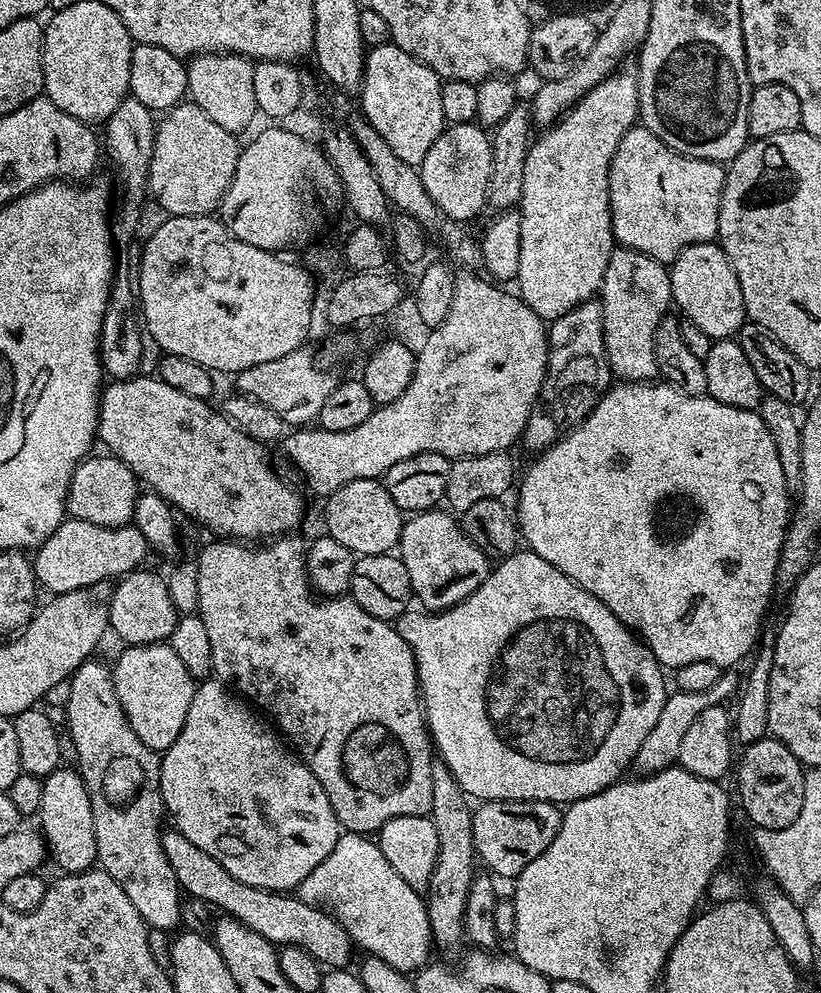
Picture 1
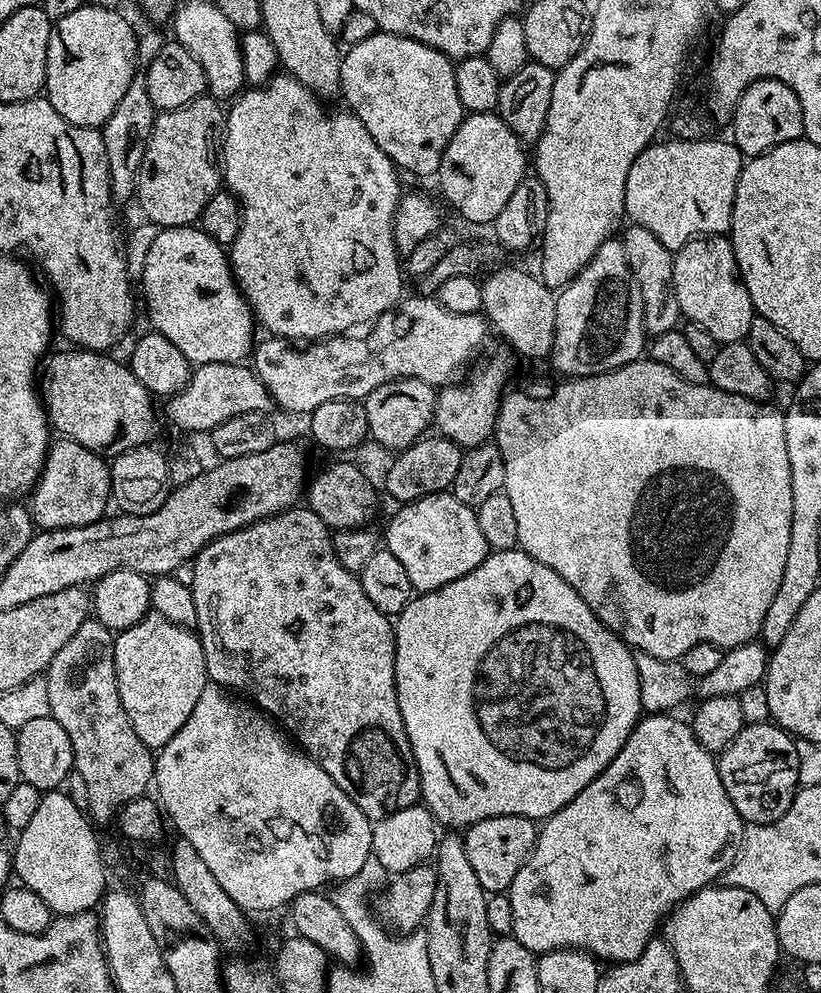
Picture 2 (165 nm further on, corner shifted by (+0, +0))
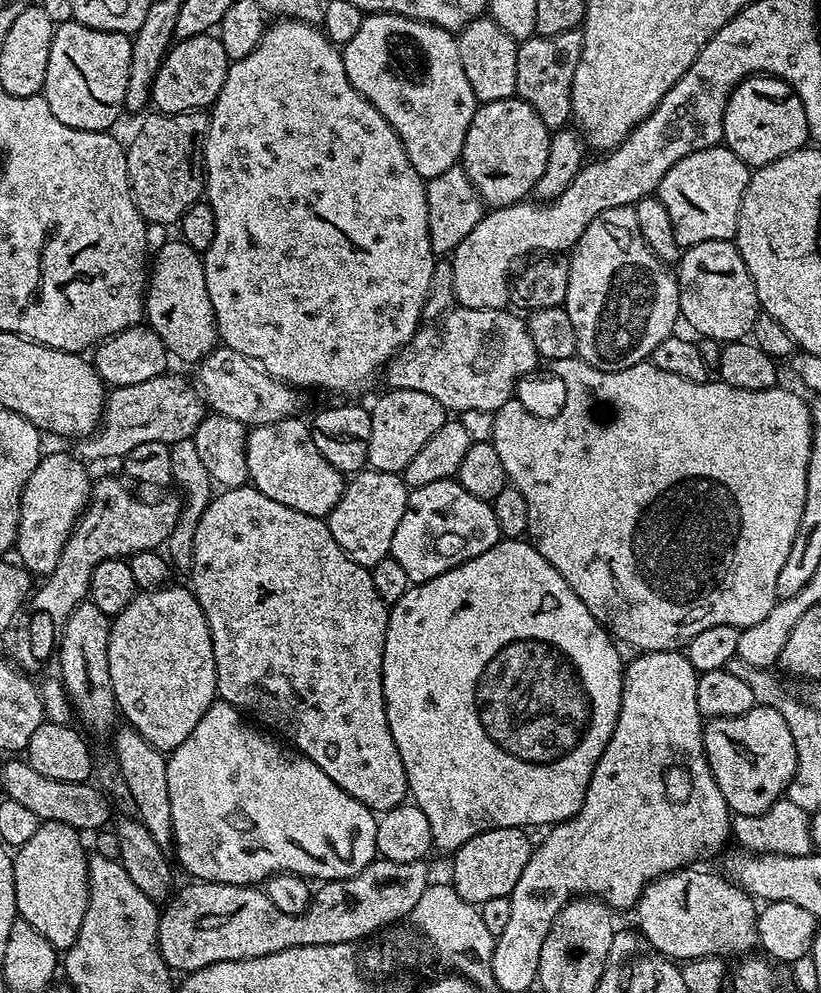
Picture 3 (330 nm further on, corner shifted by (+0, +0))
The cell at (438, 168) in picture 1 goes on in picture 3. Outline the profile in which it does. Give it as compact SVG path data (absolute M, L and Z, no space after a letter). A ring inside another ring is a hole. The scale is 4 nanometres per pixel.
M513 98L480 104L470 122L470 130L466 130L460 164L485 205L505 208L533 195L542 170L546 170L551 141L552 132L546 122L538 118L534 106L525 100Z

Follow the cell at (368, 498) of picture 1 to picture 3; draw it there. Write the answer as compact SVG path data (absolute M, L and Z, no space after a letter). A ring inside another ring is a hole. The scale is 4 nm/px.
M300 418L255 425L246 442L246 466L251 487L274 502L282 502L282 506L290 506L290 510L302 510L302 514L326 518L344 493L345 473L318 454L311 427Z

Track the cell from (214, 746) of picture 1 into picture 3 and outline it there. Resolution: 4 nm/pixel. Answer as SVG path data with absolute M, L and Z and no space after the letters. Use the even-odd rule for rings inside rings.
M219 698L213 700L206 710L206 714L202 714L202 719L198 722L198 726L194 726L194 731L190 733L190 738L186 738L186 742L182 742L182 746L175 748L167 757L167 761L166 786L170 786L170 815L174 817L172 843L174 845L174 853L176 852L177 861L175 860L175 863L177 865L180 863L192 875L189 877L195 878L197 881L209 880L215 884L251 884L260 886L263 885L265 880L270 879L272 876L277 876L280 872L289 872L295 876L302 876L312 882L341 880L342 878L357 876L370 861L377 859L377 813L373 812L371 808L368 808L362 802L358 802L358 798L346 794L346 790L342 790L335 784L313 760L306 758L287 743L281 742L275 735L257 727L245 713L235 708L233 704L228 704Z

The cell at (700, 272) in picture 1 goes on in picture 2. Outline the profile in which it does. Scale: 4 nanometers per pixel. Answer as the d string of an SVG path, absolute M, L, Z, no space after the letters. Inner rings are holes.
M699 236L675 249L672 258L672 289L680 307L680 315L689 324L702 326L720 344L747 341L754 309L750 294L740 277L740 267L731 239L723 236Z

